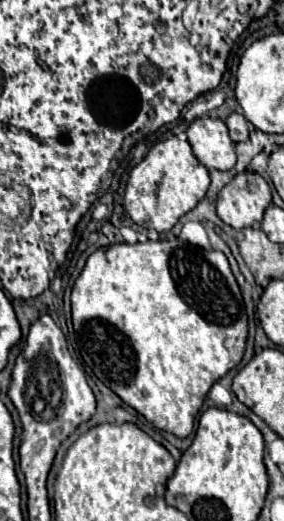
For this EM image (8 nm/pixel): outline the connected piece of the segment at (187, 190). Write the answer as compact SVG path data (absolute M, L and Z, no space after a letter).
M172 136L154 144L146 158L130 170L124 192L124 208L138 226L168 232L182 214L190 212L206 196L208 184L208 170L192 154L190 144L178 136Z

